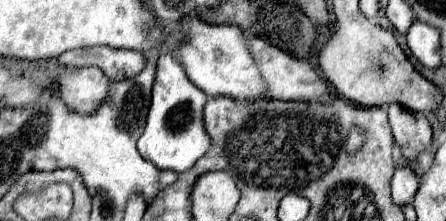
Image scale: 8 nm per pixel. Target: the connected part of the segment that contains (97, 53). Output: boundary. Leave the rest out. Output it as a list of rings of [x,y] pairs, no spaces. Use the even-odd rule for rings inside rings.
[[[108,46],[96,48],[78,48],[68,50],[56,58],[58,66],[64,68],[84,68],[84,66],[98,66],[106,76],[112,80],[122,80],[136,76],[140,68],[144,68],[144,56],[136,50],[114,50]]]

